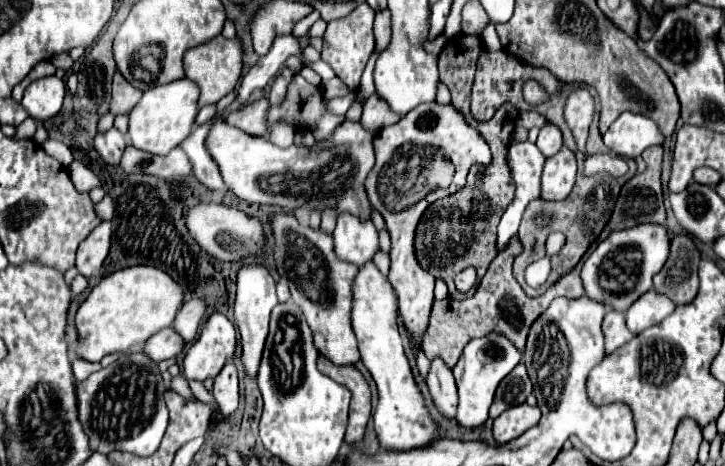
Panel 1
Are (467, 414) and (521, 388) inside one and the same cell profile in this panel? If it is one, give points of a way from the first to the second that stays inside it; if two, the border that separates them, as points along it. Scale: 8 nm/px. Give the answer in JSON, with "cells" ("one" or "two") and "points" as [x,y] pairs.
{"cells":"two","points":[[490,420],[490,407],[494,402],[494,395],[500,386],[501,380],[508,377],[517,364],[522,363]]}

